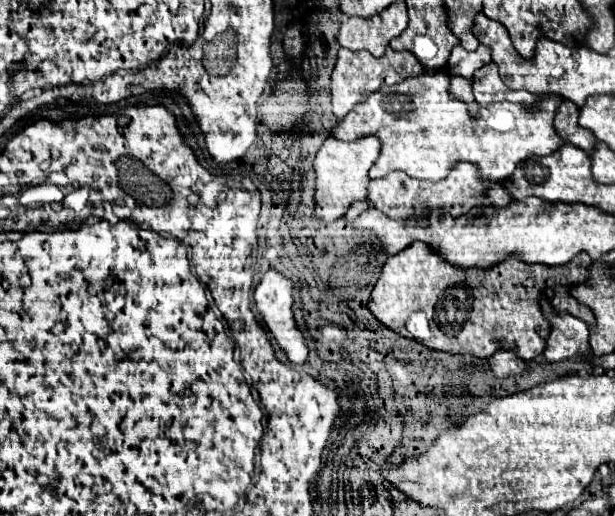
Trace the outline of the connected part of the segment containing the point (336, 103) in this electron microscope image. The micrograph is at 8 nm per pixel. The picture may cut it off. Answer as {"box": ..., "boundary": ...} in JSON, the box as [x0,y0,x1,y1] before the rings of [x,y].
{"box":[332,46,424,120],"boundary":[[[390,46],[386,48],[384,56],[374,58],[370,52],[360,50],[360,52],[352,52],[346,48],[338,50],[338,60],[336,60],[336,68],[332,72],[332,112],[338,120],[342,120],[358,102],[364,102],[368,98],[368,94],[372,94],[374,90],[382,88],[382,86],[392,86],[402,82],[408,76],[418,76],[424,74],[424,66],[418,64],[418,58],[414,58],[414,54],[410,52],[396,52]]]}

